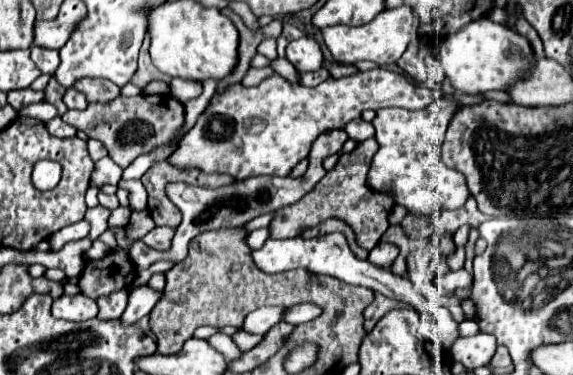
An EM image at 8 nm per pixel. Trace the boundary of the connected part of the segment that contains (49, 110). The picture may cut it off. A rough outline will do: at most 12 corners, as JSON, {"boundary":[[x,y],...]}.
{"boundary":[[37,103],[21,109],[19,115],[55,119],[59,111],[51,103]]}

